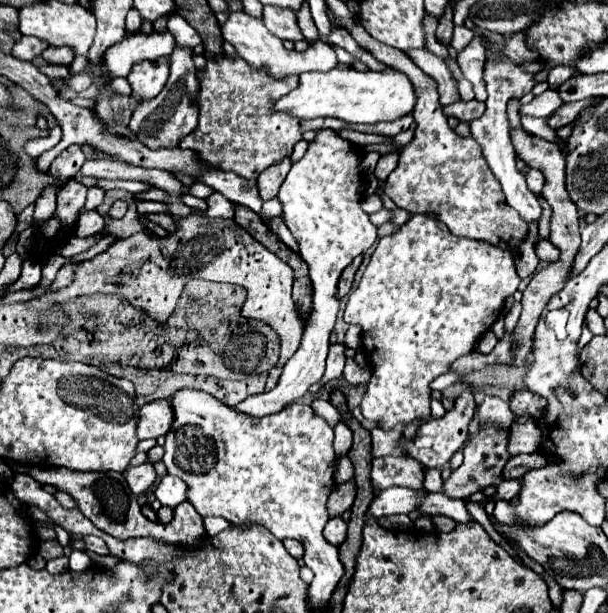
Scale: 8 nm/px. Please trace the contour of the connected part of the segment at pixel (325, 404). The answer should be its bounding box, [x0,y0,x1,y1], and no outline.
[313,399,341,427]

